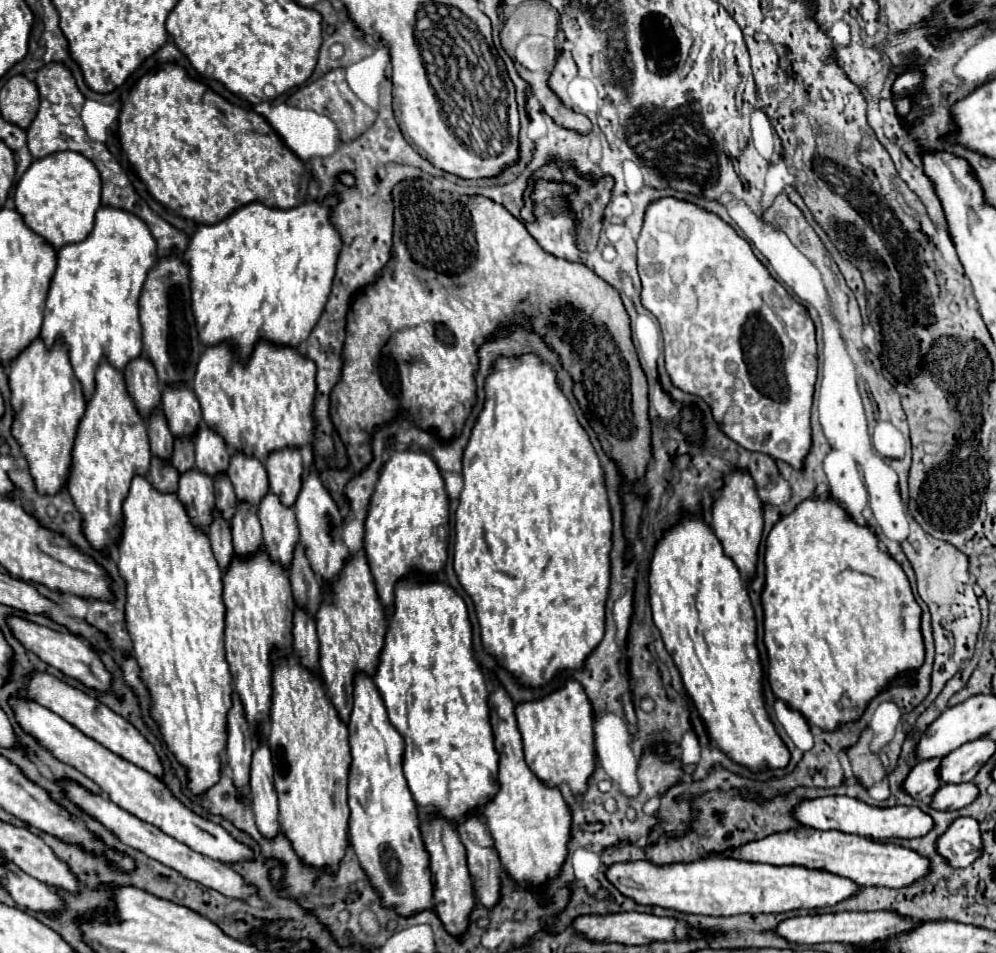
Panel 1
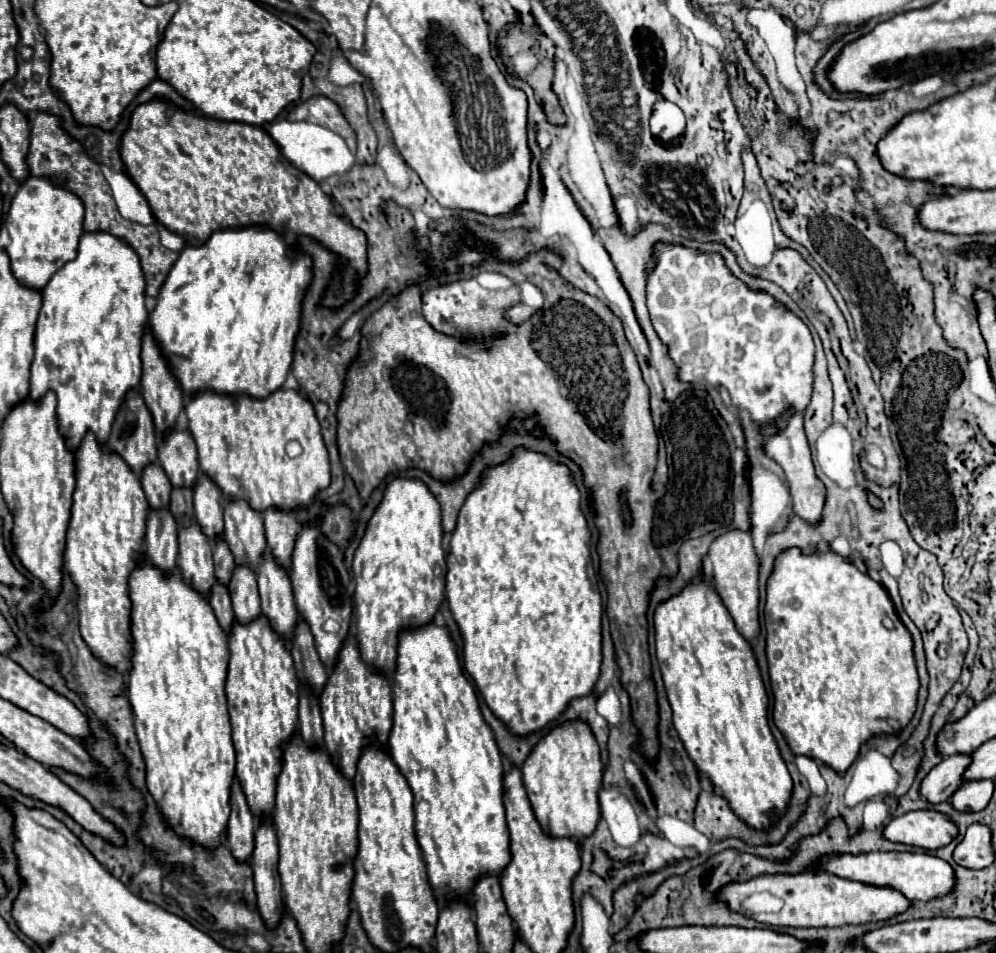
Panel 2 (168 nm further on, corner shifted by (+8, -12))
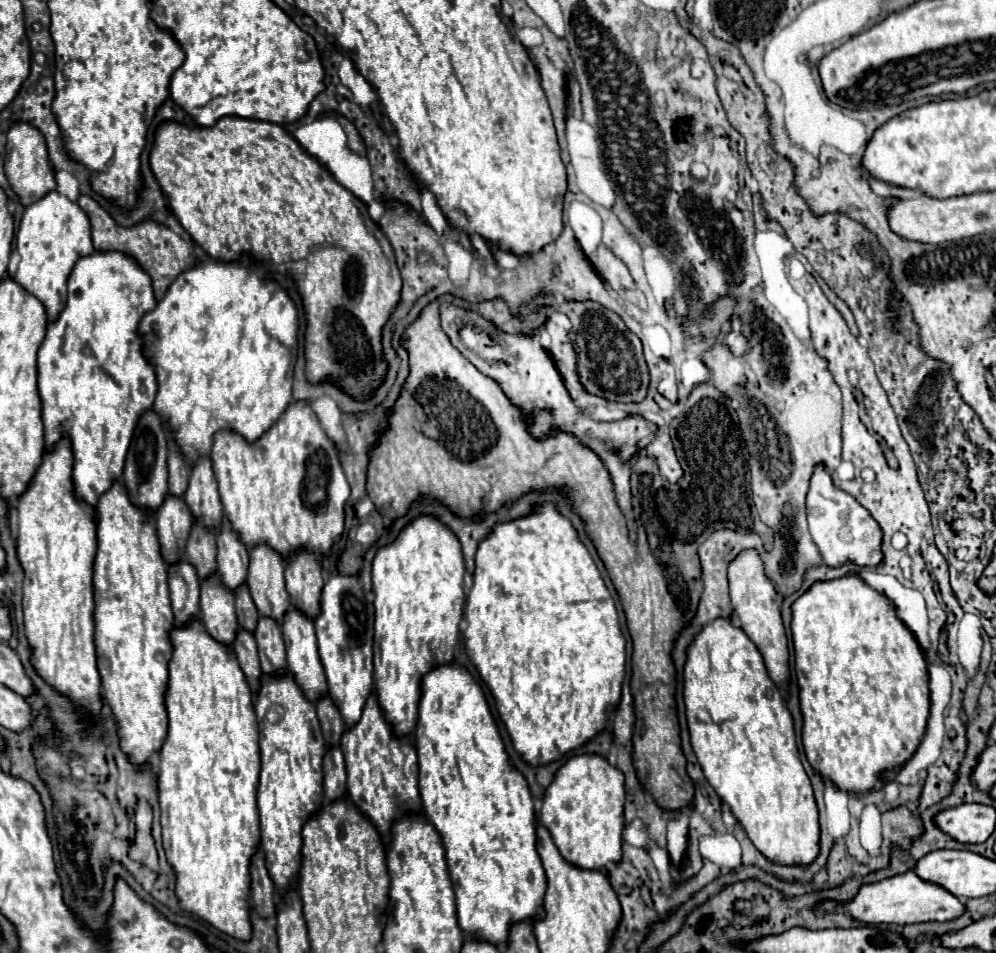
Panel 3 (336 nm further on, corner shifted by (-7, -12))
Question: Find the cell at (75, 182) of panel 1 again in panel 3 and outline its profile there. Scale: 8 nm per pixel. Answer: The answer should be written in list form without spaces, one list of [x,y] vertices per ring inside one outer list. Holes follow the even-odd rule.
[[[50,192],[40,202],[34,202],[24,210],[16,234],[16,250],[20,254],[20,264],[14,280],[42,302],[48,322],[58,320],[62,308],[66,306],[66,280],[74,264],[94,252],[88,216],[76,202],[70,202],[58,192]]]

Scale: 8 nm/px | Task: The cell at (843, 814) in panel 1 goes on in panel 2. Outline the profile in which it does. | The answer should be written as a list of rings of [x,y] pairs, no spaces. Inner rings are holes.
[[[919,810],[893,818],[883,828],[883,838],[899,844],[937,850],[957,836],[957,826],[939,812]]]

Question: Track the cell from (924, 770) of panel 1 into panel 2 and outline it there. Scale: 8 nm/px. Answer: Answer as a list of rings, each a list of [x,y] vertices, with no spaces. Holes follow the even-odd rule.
[[[955,754],[955,756],[943,758],[923,778],[923,782],[919,786],[919,794],[931,804],[947,802],[953,796],[953,792],[961,786],[961,774],[967,764],[969,764],[969,756],[965,756],[965,754]]]

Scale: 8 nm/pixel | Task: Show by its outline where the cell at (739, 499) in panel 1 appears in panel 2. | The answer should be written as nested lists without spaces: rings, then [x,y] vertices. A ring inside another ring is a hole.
[[[727,530],[725,534],[717,536],[709,548],[709,558],[713,564],[713,578],[715,586],[733,616],[737,630],[747,638],[755,638],[759,634],[759,622],[757,622],[757,606],[759,606],[759,590],[757,590],[757,576],[759,576],[759,564],[757,554],[753,548],[753,538],[745,530]]]

